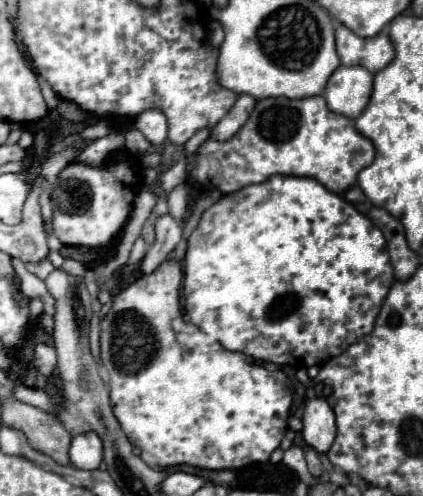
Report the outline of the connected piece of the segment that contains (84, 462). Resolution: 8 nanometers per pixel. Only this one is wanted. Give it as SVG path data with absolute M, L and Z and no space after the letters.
M86 432L72 438L70 462L80 470L96 470L102 462L102 440L96 432Z

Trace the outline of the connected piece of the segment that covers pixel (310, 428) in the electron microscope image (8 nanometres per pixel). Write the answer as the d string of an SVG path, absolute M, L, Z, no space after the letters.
M312 396L306 400L302 424L306 444L316 448L318 452L328 452L336 436L336 424L334 424L334 412L324 398Z

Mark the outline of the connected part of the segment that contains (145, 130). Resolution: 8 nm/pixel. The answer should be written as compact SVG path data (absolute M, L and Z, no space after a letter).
M148 108L144 112L140 112L134 118L134 126L156 146L162 144L166 140L168 134L168 120L164 116L162 110L158 108Z

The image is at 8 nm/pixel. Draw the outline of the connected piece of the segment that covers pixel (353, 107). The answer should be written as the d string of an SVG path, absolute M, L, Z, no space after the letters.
M340 66L328 80L324 98L332 112L356 118L366 108L372 92L372 72Z

